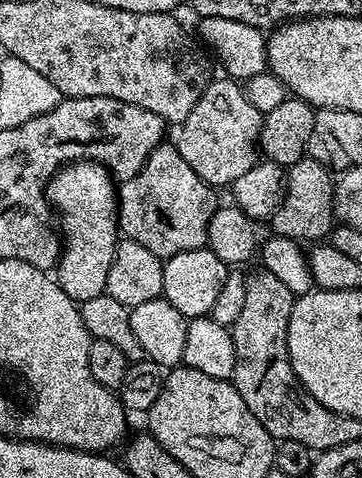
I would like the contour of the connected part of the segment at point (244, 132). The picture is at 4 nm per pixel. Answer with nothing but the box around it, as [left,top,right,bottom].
[174,80,264,187]

